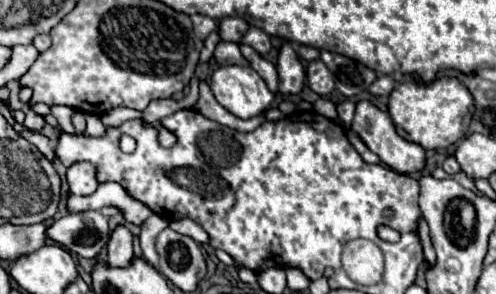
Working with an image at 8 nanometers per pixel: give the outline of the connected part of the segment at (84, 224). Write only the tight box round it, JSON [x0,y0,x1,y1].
[46,212,110,258]

